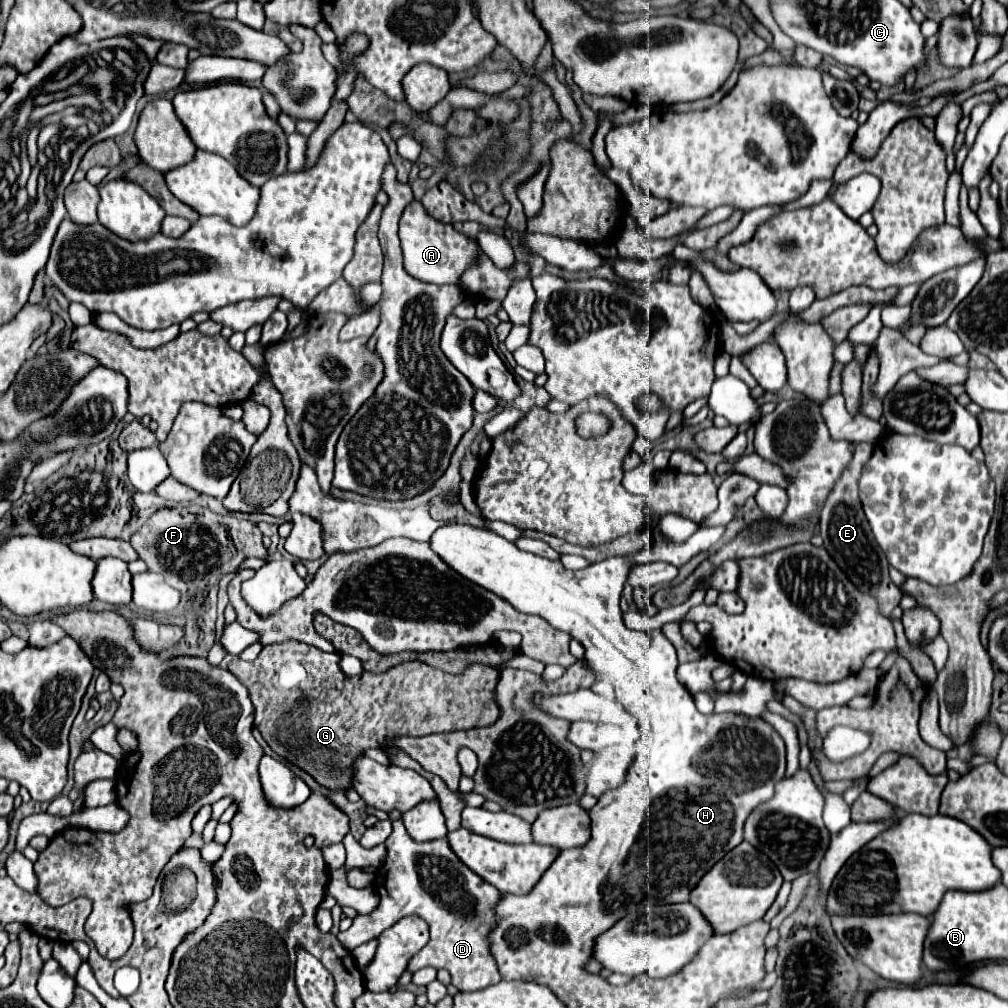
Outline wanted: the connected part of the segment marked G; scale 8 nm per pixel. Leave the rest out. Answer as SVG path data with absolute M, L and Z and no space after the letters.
M286 640L282 644L264 646L254 662L232 660L228 670L248 688L256 708L254 724L268 746L286 762L308 772L320 786L336 792L352 788L354 762L364 756L368 748L382 748L382 744L402 736L426 736L434 732L492 726L502 712L494 698L500 672L482 664L474 664L464 674L452 676L432 668L430 664L414 660L398 664L382 674L362 672L356 678L346 678L338 666L336 652L322 652L304 642Z

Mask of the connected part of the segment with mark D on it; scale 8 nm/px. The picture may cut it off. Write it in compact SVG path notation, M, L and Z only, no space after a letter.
M402 820L392 822L392 834L386 840L386 850L388 850L388 856L386 856L384 866L376 872L376 886L374 886L380 894L380 904L370 914L356 916L354 924L346 932L338 934L338 940L342 942L342 946L352 950L352 948L368 942L370 938L378 938L378 934L382 934L382 930L390 928L400 918L420 916L430 926L430 940L410 960L410 964L408 964L410 972L416 972L424 966L434 966L436 970L446 968L452 974L454 986L462 992L472 992L472 990L480 990L480 988L498 984L502 980L502 976L500 976L500 972L496 968L496 960L490 952L490 932L496 926L496 904L500 902L502 892L498 888L492 888L492 884L488 884L480 876L476 876L468 866L464 866L464 862L452 852L446 838L424 842L424 844L414 842L408 836Z

